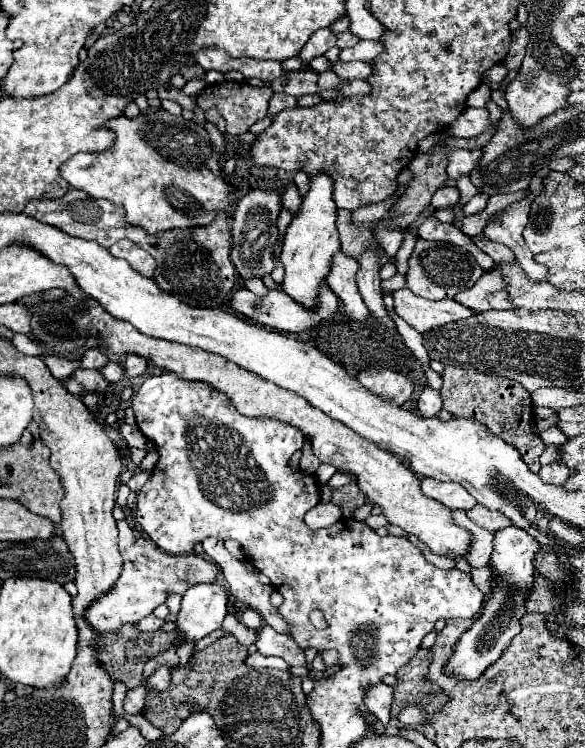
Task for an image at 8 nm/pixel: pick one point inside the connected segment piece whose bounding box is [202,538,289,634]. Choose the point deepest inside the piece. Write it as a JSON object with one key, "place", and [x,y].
{"place":[246,587]}

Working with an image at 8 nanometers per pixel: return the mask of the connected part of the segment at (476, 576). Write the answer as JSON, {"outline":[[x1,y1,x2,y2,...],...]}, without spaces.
{"outline":[[489,566,471,568,471,578,473,578,473,584,475,584,483,594,489,594,489,590,491,590,491,586,489,586,489,578,491,578]]}

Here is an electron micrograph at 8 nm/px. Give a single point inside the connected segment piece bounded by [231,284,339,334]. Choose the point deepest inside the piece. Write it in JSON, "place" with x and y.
{"place":[276,310]}

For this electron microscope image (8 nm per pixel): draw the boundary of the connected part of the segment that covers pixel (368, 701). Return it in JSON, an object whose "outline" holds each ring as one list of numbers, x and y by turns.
{"outline":[[377,682,365,690,365,706,369,712,377,716,381,724,387,726,389,722,389,712,391,712,391,702,393,702,393,688]]}

